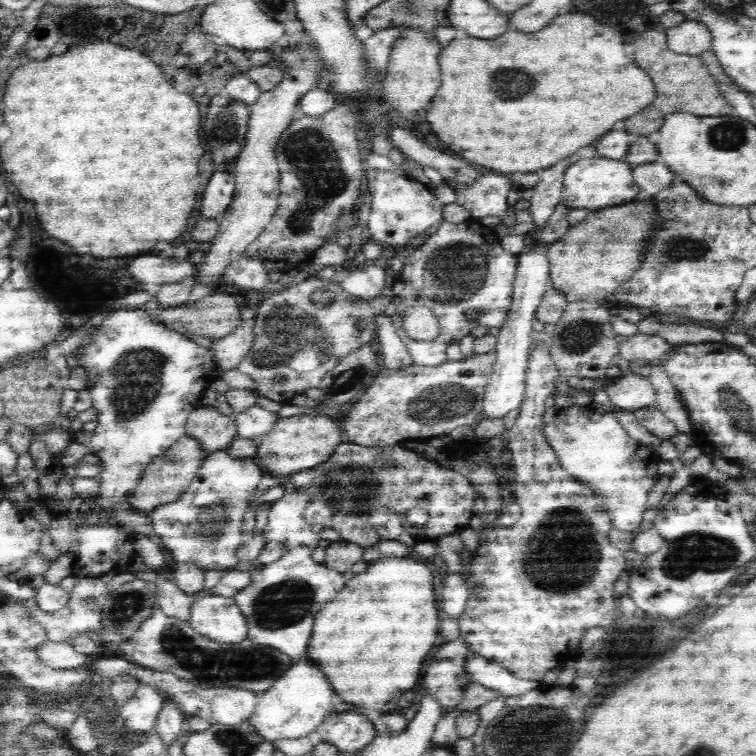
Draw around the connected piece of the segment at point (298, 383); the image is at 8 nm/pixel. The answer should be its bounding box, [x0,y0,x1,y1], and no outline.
[237,275,376,403]

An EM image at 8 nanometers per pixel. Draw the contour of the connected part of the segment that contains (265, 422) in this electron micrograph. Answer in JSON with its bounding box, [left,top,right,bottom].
[232,405,282,441]

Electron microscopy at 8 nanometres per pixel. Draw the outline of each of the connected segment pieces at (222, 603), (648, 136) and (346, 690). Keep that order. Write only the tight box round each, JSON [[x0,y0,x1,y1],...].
[[189,594,248,644],[624,28,736,168],[307,558,440,714]]

